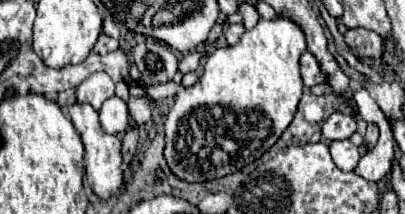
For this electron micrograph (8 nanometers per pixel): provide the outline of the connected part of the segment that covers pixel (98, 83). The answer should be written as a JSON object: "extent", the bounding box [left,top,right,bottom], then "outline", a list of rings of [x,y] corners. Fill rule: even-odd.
{"extent":[75,71,115,111],"outline":[[[97,71],[77,87],[75,97],[79,103],[89,103],[95,111],[99,111],[103,101],[113,97],[113,93],[115,93],[115,83],[111,81],[111,77],[105,75],[103,71]]]}

